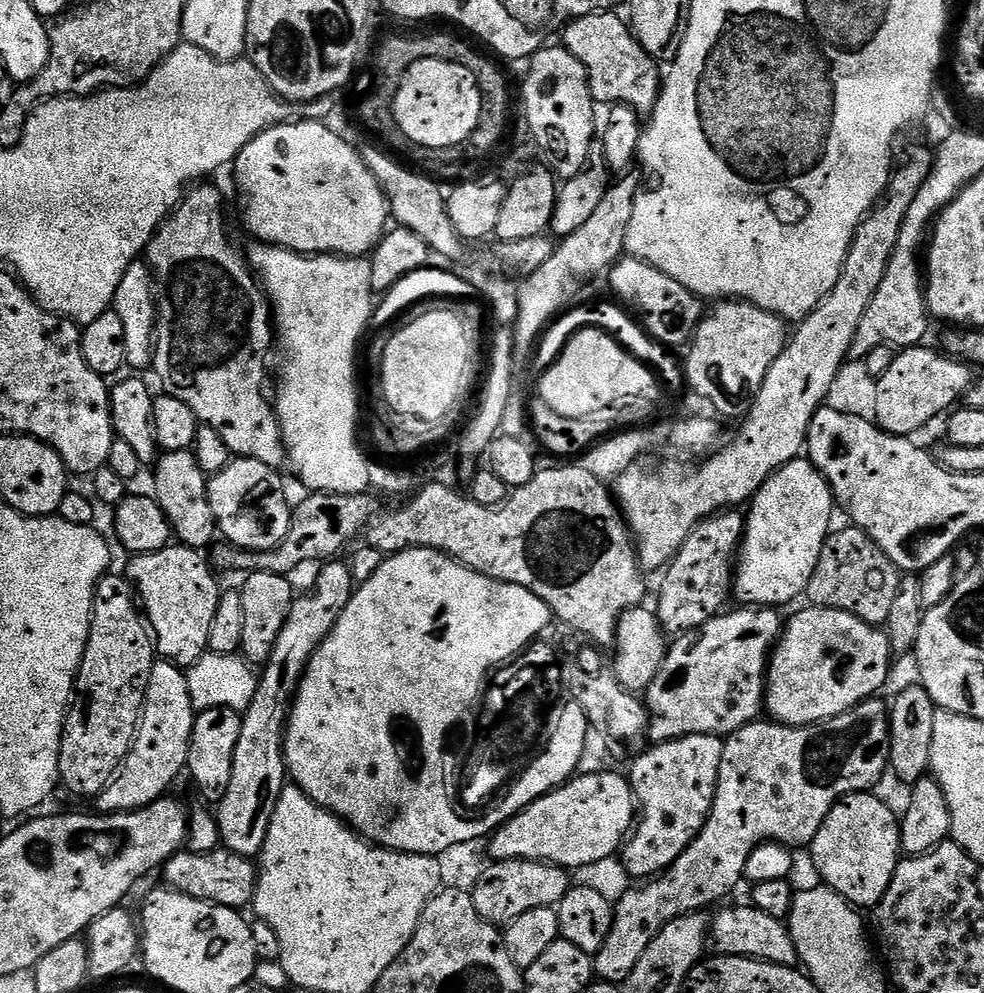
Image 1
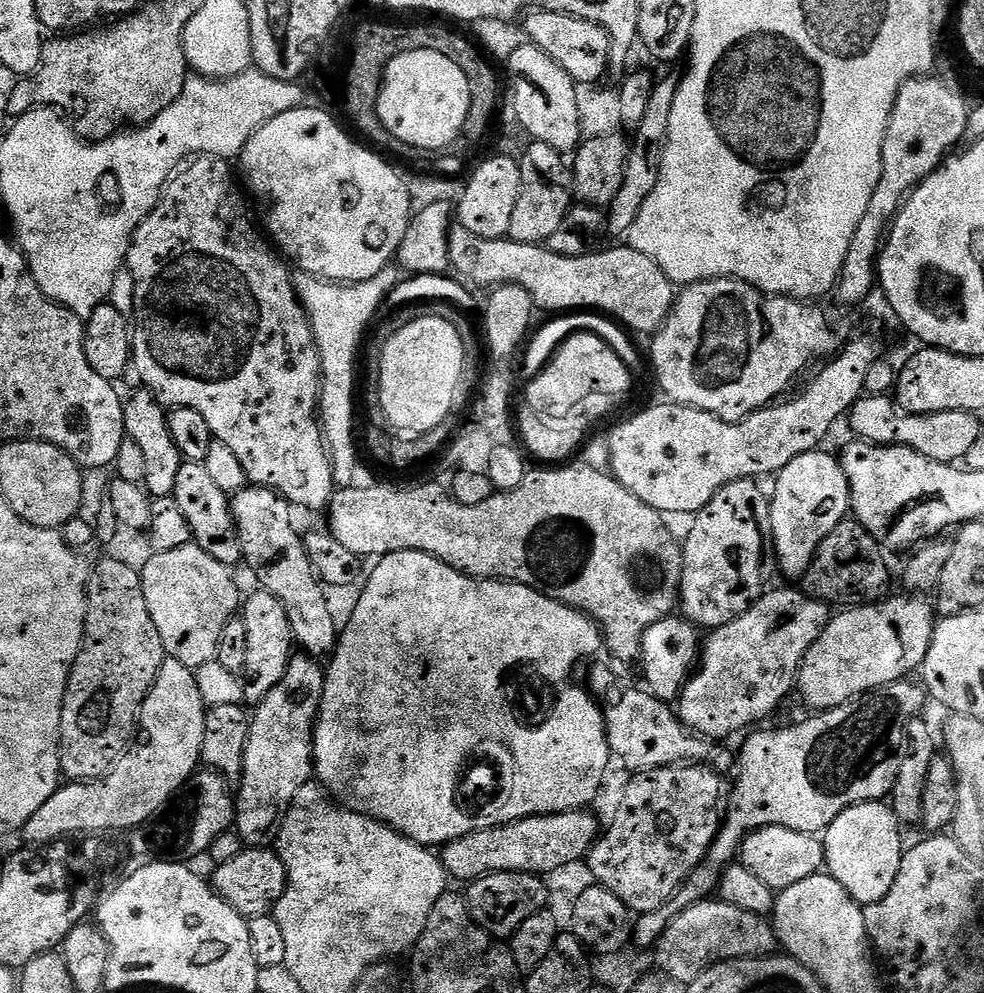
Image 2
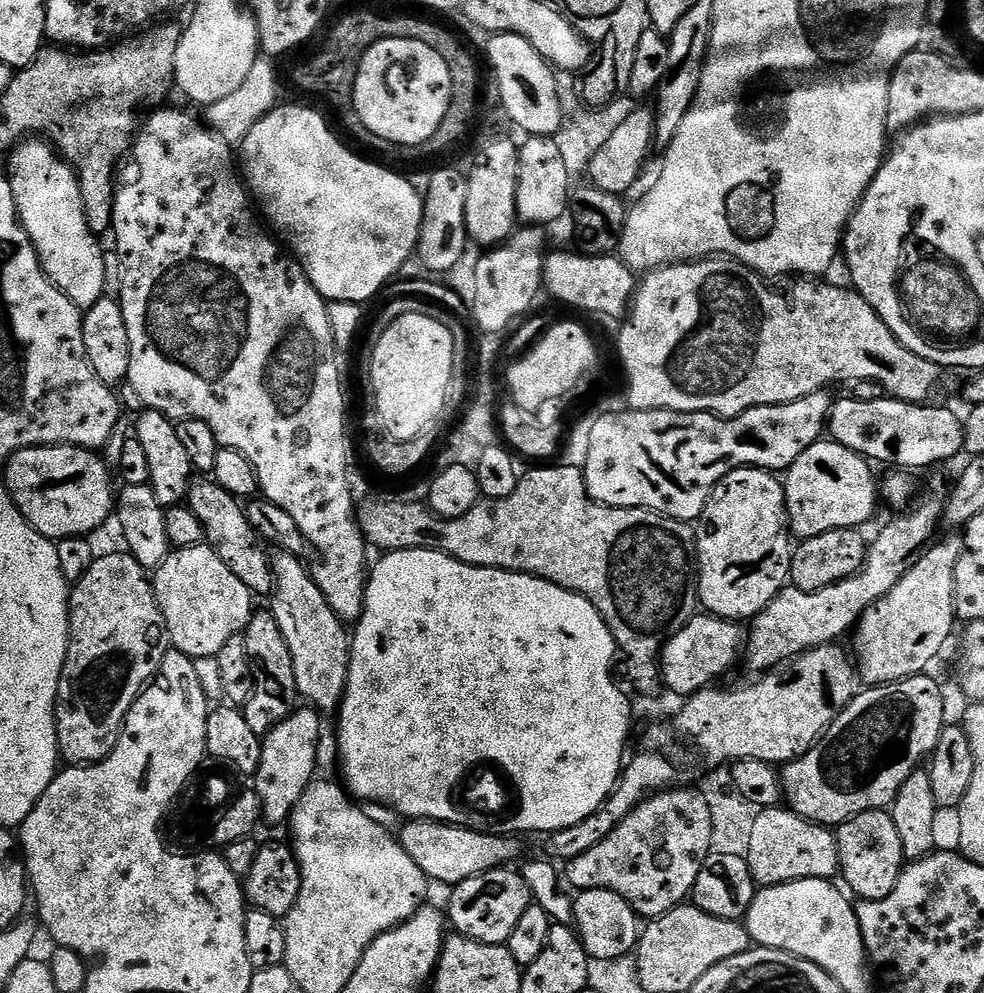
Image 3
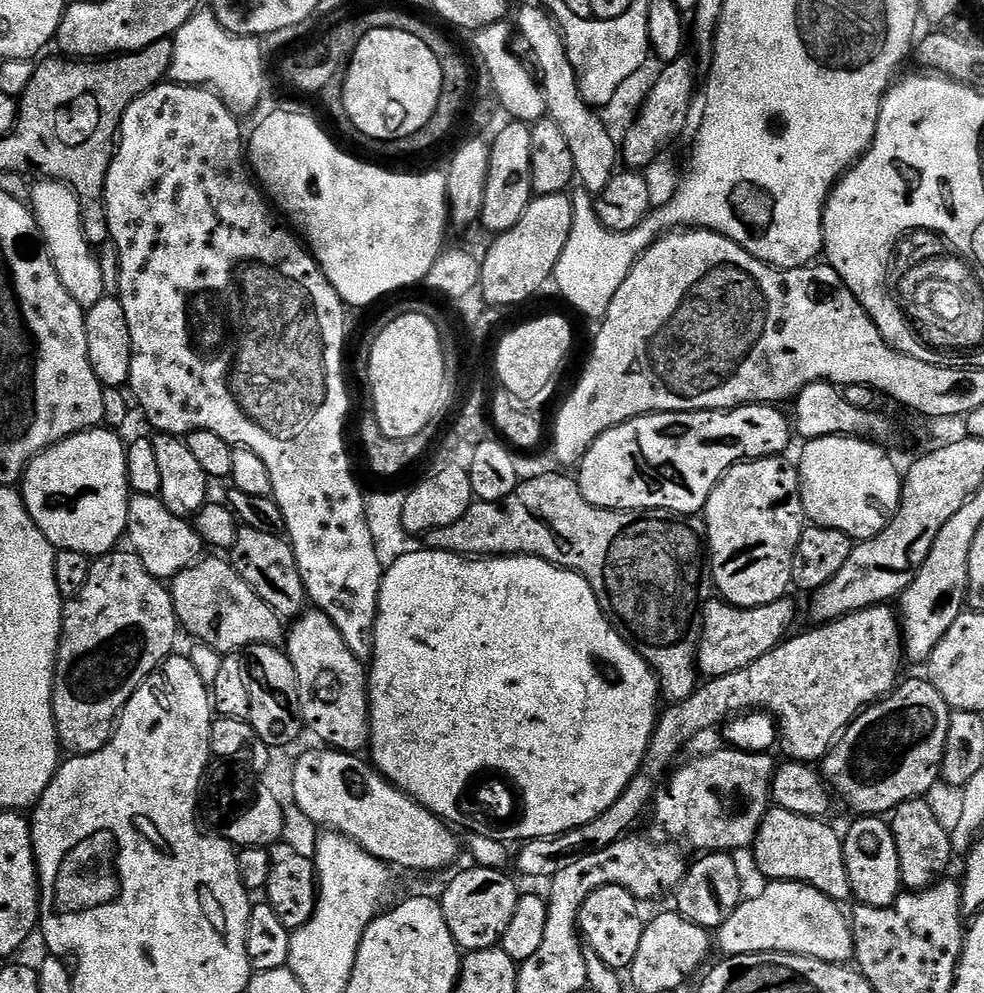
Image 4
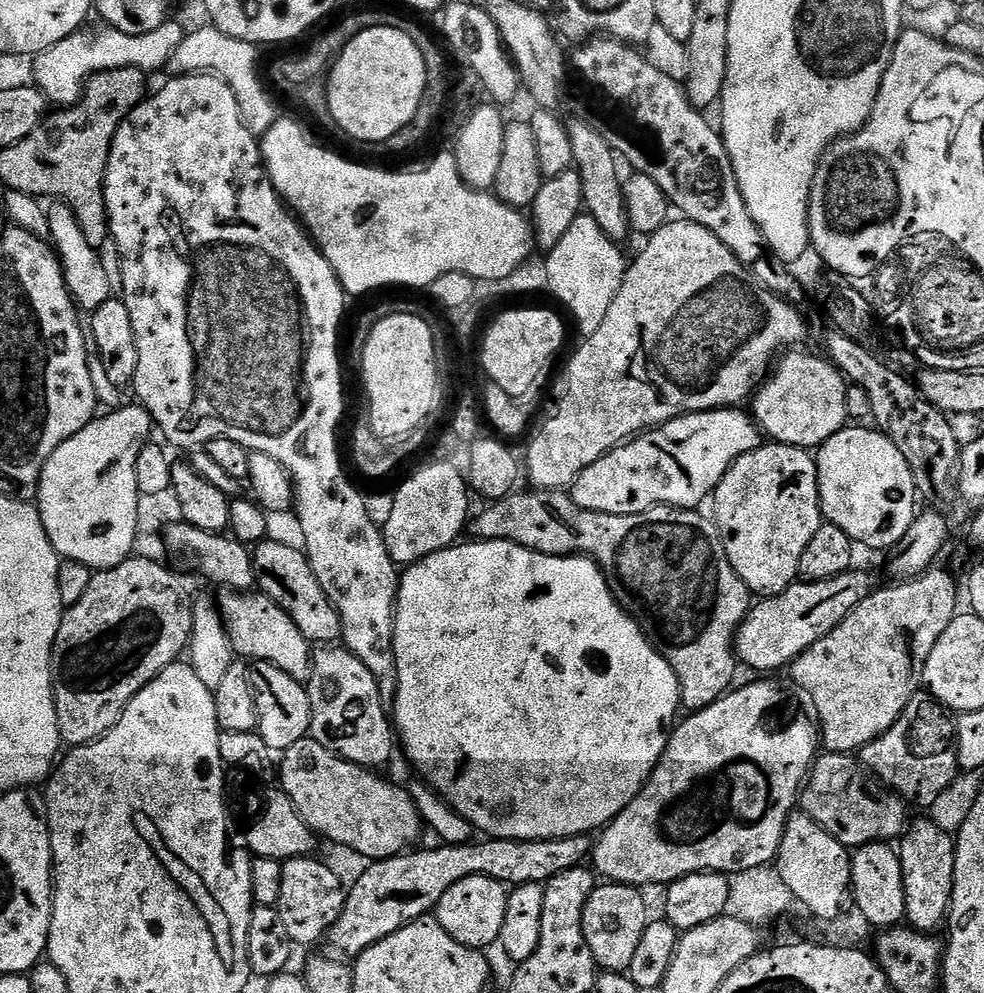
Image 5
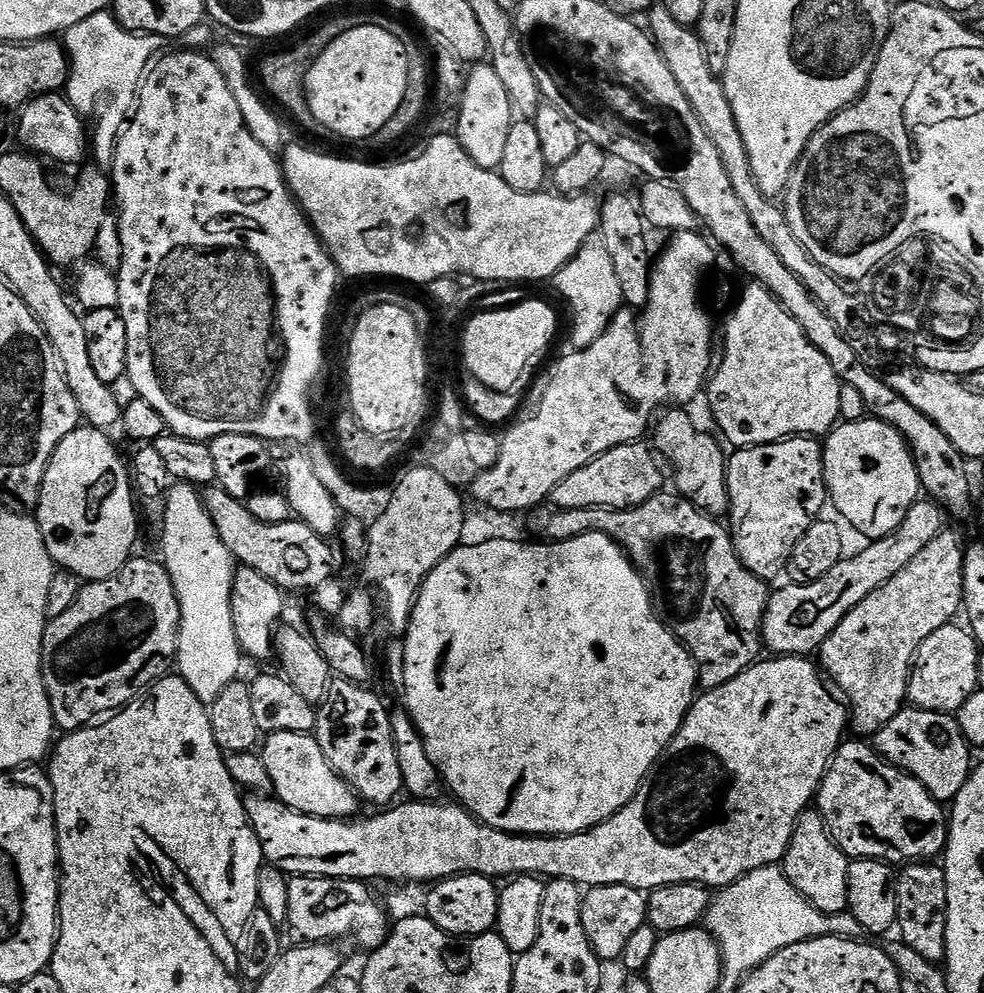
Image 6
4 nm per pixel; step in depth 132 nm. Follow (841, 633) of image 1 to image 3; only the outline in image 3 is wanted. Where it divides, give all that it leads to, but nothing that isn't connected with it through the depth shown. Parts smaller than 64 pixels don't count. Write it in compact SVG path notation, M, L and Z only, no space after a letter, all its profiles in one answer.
M948 534L945 540L937 539L925 552L924 557L915 564L907 574L874 606L867 608L860 615L859 622L854 629L856 636L856 652L854 660L858 665L858 676L865 685L895 684L898 680L906 680L910 676L919 676L925 671L924 668L944 648L944 643L952 636L952 627L958 624L956 603L952 597L954 590L954 570L956 559L964 549L963 539L956 534Z

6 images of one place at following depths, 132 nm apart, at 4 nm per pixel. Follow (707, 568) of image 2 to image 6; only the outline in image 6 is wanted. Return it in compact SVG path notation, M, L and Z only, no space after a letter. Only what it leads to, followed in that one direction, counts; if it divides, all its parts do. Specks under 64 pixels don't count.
M793 436L779 444L756 444L752 448L733 451L728 462L728 506L732 524L730 535L732 545L740 561L759 580L772 582L776 575L788 567L788 559L794 554L794 546L810 530L812 523L829 503L828 483L824 481L824 450L819 439L810 436Z

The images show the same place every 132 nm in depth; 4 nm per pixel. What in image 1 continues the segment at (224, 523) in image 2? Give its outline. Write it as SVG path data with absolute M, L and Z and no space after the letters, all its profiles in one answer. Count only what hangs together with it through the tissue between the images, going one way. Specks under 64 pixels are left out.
M195 451L164 452L154 465L156 492L154 499L162 506L172 527L173 537L185 548L205 550L218 540L218 529L214 510L210 510L208 476L198 466Z

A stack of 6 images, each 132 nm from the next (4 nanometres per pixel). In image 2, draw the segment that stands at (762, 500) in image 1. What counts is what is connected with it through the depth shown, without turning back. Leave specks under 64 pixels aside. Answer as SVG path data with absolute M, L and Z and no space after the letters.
M817 450L798 454L781 472L775 473L776 489L770 492L767 519L772 519L770 544L776 547L775 563L788 576L803 577L818 546L850 512L852 499L846 474L835 455Z

